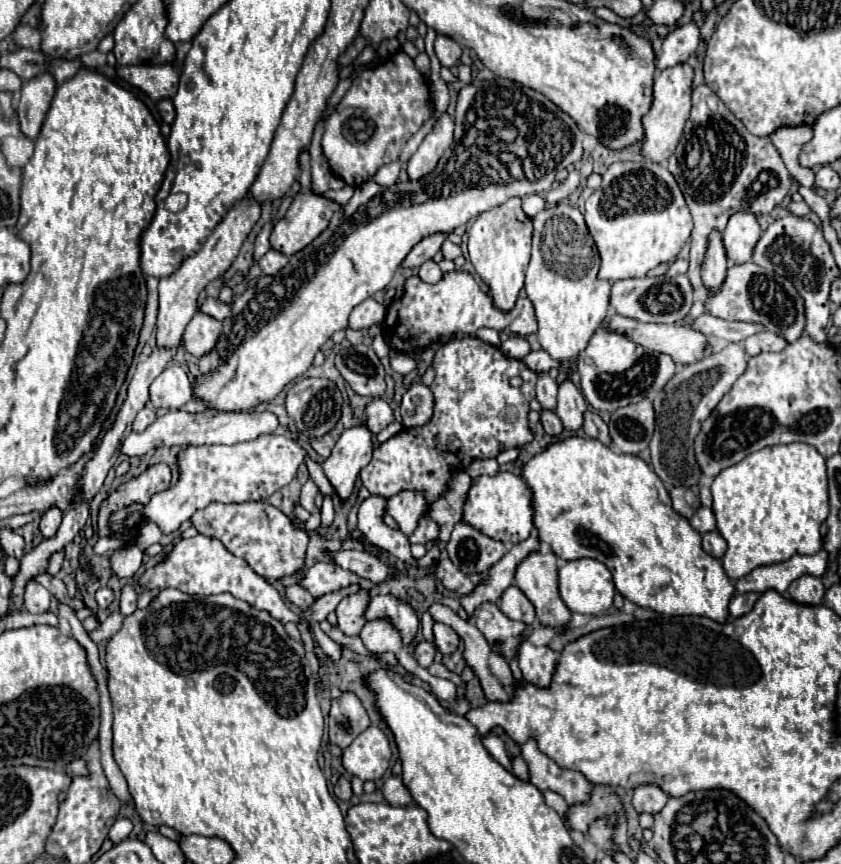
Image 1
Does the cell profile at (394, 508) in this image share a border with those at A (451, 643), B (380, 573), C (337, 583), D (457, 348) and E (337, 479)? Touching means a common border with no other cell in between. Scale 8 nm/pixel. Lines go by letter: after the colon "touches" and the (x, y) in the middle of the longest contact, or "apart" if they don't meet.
A: apart
B: apart
C: apart
D: touches (411, 488)
E: apart

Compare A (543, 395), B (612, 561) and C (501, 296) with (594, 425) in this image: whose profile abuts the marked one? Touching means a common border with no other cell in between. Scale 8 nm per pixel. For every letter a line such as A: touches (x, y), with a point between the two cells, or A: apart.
A: apart
B: touches (598, 440)
C: apart

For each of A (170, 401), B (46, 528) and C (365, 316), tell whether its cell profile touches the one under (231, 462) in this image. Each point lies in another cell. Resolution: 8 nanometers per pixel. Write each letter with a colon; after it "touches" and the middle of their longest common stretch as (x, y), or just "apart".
A: apart
B: apart
C: apart

